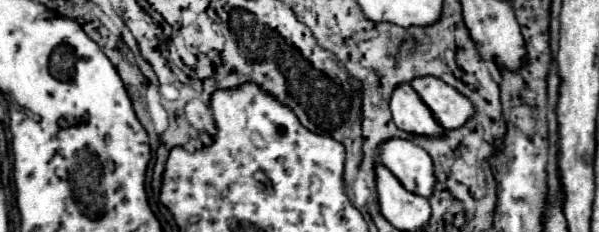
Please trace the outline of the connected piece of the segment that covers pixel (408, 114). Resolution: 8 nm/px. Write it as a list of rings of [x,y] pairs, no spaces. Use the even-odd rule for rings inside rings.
[[[407,82],[393,90],[389,106],[397,128],[409,134],[441,136],[445,132],[445,128],[437,124],[431,110],[425,106],[425,102],[421,102],[421,98],[417,98],[417,92]]]

